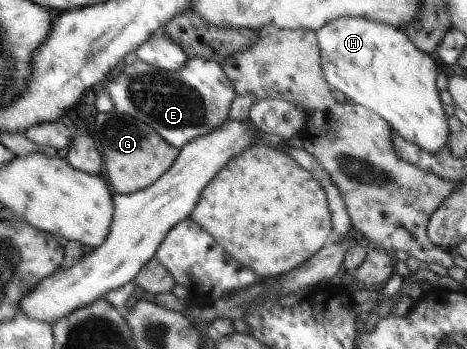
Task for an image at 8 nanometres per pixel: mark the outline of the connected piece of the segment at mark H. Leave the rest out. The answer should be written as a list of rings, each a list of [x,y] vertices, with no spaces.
[[[339,17],[317,29],[321,67],[329,86],[344,93],[354,105],[362,105],[387,121],[398,137],[409,141],[418,149],[437,154],[448,145],[450,128],[448,115],[443,110],[439,89],[435,84],[437,74],[443,69],[431,54],[421,51],[399,28],[365,17]]]

